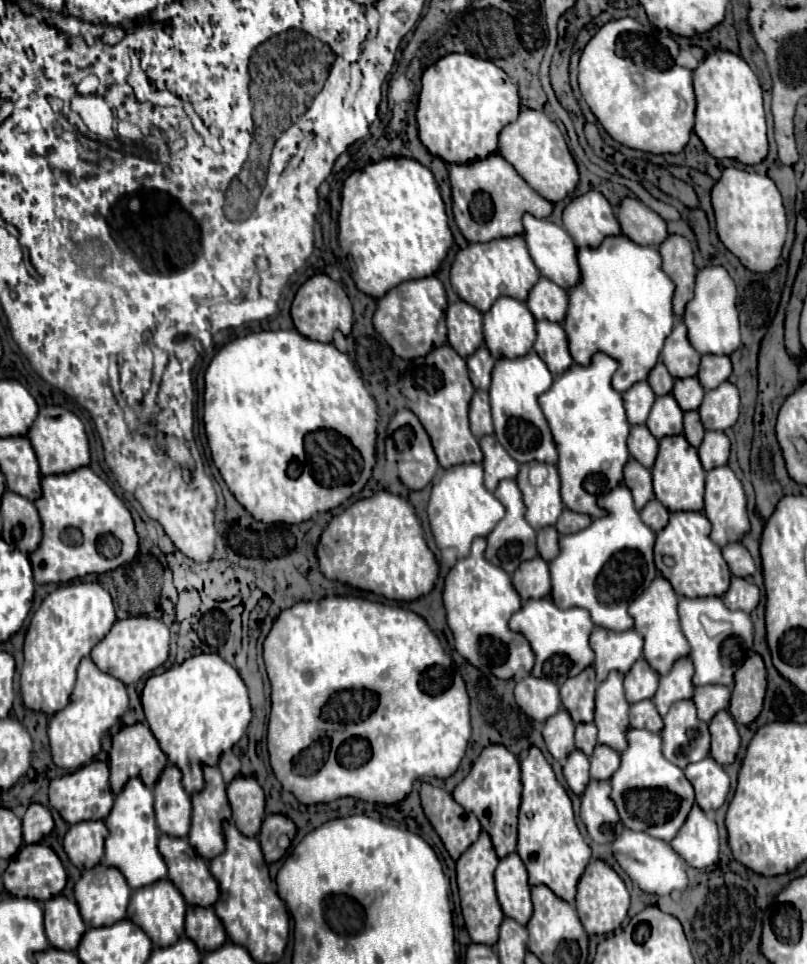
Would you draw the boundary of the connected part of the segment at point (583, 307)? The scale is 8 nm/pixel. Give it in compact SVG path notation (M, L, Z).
M625 235L607 237L597 249L581 249L577 259L581 267L581 281L573 289L569 289L569 309L563 321L563 327L569 337L571 357L575 363L587 365L591 363L591 355L595 355L595 351L603 351L605 355L619 361L619 369L613 375L613 387L623 393L631 385L645 381L659 359L663 341L671 333L675 321L671 309L675 285L663 271L661 255L655 247L635 245Z

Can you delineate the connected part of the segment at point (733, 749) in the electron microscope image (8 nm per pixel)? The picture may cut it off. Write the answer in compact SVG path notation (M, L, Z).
M725 709L719 711L713 717L709 731L711 731L711 757L719 765L733 763L741 747L741 737L735 727L735 721L731 719L731 713Z

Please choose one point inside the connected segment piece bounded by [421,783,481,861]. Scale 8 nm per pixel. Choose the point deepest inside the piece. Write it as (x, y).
(458, 828)

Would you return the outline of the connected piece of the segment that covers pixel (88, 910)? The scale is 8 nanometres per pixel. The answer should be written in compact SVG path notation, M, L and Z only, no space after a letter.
M103 863L85 871L81 879L75 883L75 899L87 927L105 927L105 925L117 923L119 919L125 919L129 897L131 897L131 889L125 877L121 875L121 871L115 867L107 867Z

